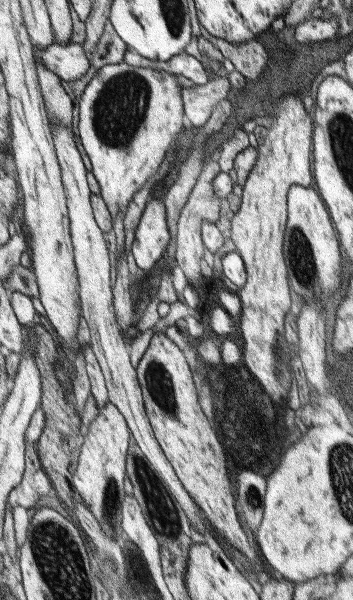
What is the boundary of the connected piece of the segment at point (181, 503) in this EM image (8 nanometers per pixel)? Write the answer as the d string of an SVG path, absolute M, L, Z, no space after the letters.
M37 60L38 74L40 79L40 88L46 101L48 114L51 120L56 150L63 168L63 181L67 190L69 211L71 212L71 232L73 243L75 244L76 266L80 275L80 294L83 300L83 318L87 321L91 333L91 347L96 353L97 359L103 368L103 373L107 382L110 400L114 403L125 416L130 430L132 431L133 442L144 455L144 459L150 464L150 468L154 468L156 477L160 479L162 486L166 488L168 496L173 502L184 512L190 526L197 530L200 534L209 532L214 541L220 544L223 552L229 557L234 564L240 565L240 569L245 572L252 572L253 564L241 553L238 552L230 543L222 542L216 534L208 519L201 512L200 508L192 502L192 498L184 490L182 483L175 476L168 460L164 457L158 442L153 436L149 420L147 419L141 388L137 381L136 371L132 367L130 360L130 348L128 340L122 336L121 326L115 309L115 294L112 286L112 260L110 260L110 250L108 250L108 242L104 238L104 232L95 217L94 207L91 201L93 192L89 183L90 169L83 160L82 153L78 150L76 138L74 138L74 130L72 130L72 116L74 116L74 107L76 100L71 93L64 89L63 79L55 72L48 70Z

